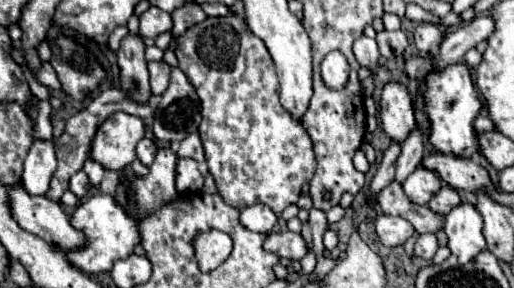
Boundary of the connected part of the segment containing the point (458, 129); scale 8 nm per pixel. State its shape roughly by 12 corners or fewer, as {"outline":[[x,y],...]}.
{"outline":[[466,63],[426,77],[430,145],[470,159],[482,101]]}

